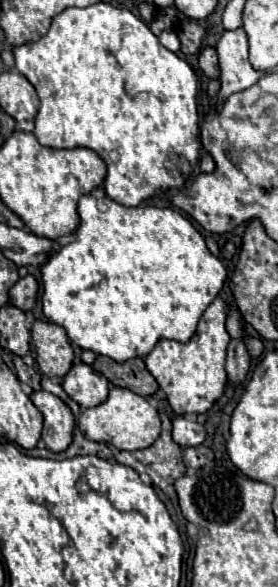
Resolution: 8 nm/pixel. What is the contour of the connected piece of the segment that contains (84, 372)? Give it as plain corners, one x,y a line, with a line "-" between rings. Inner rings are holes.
75,364
63,380
63,390
81,408
93,408
109,396
109,380
87,364

